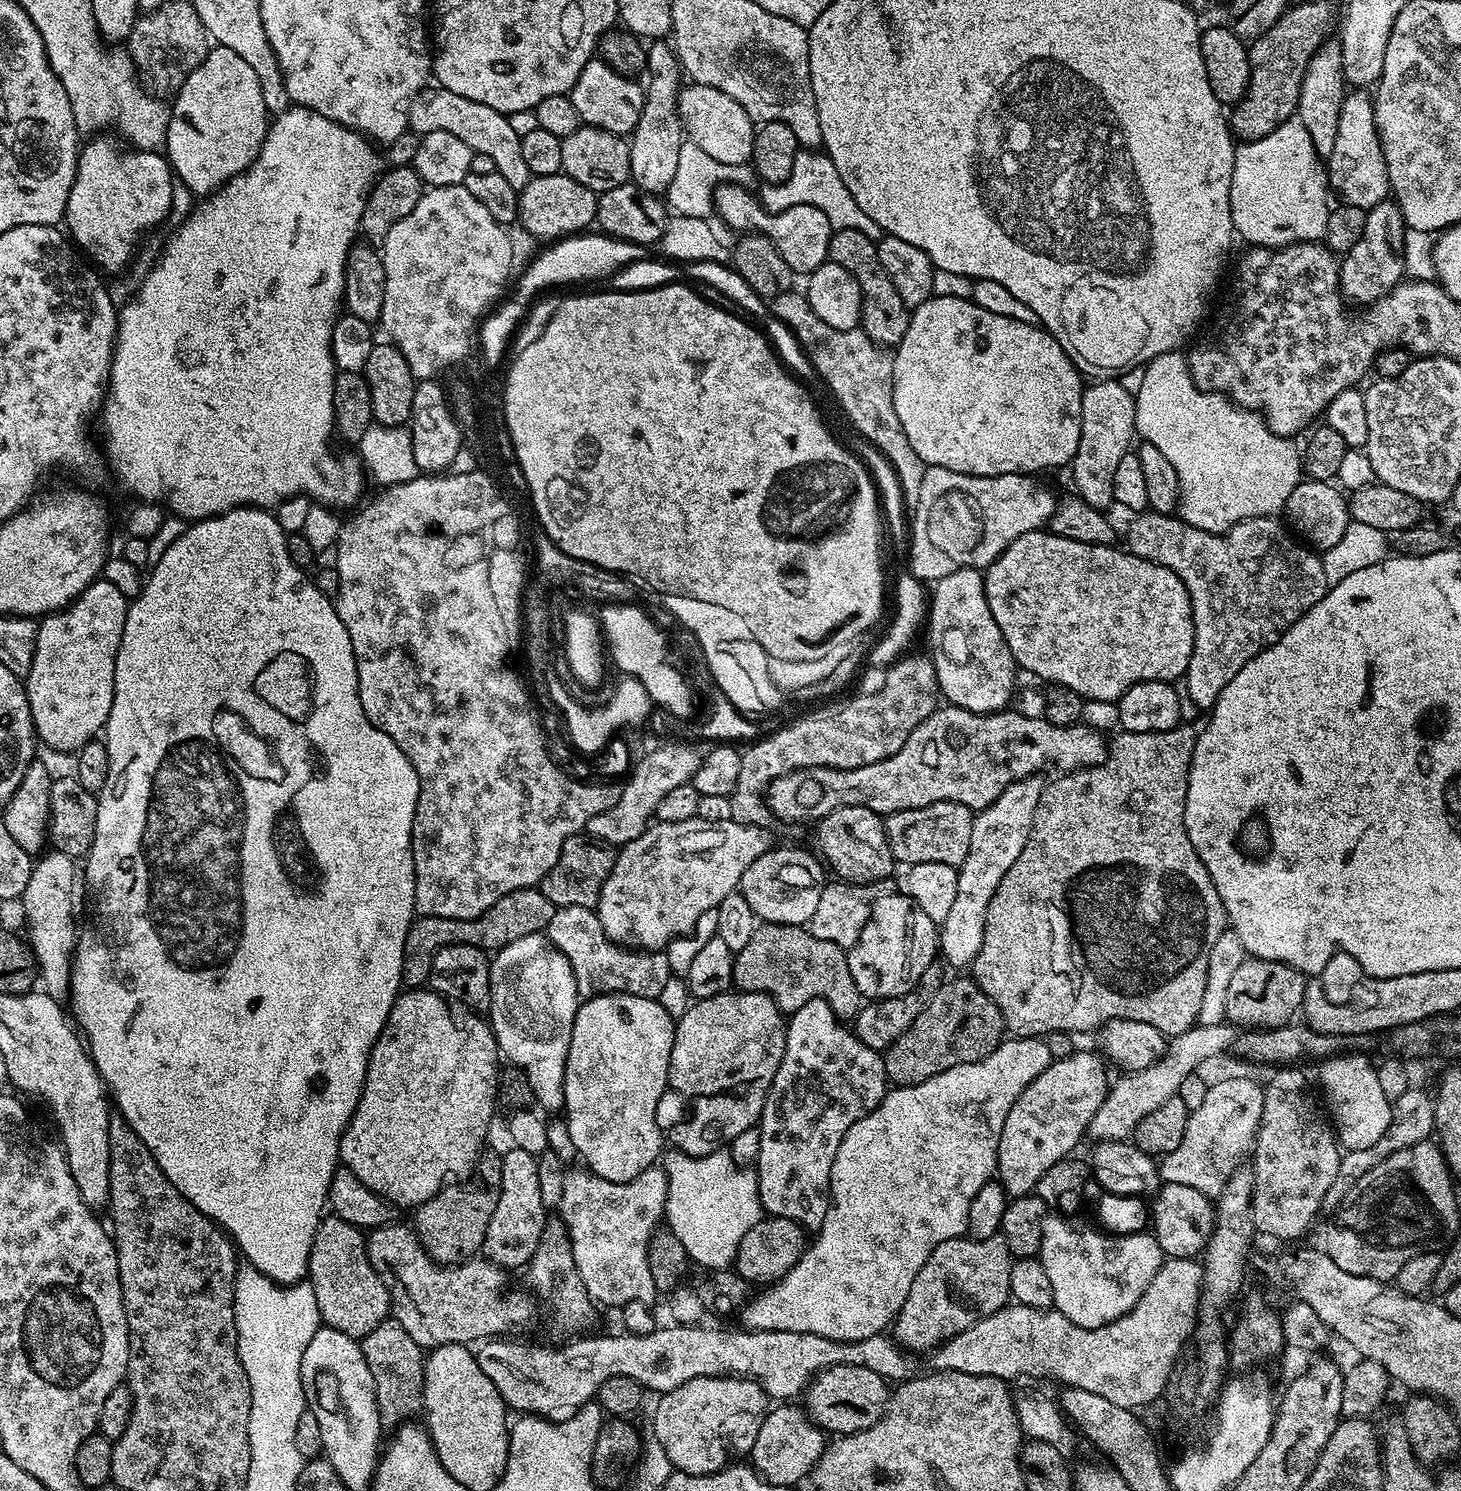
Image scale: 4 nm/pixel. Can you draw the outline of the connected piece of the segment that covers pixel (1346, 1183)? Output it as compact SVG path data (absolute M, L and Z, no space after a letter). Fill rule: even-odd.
M1409 1086L1391 1107L1392 1117L1389 1128L1382 1138L1374 1143L1374 1146L1367 1147L1366 1150L1345 1151L1341 1155L1338 1174L1334 1177L1334 1183L1331 1184L1330 1190L1326 1190L1323 1207L1325 1213L1335 1213L1336 1209L1340 1207L1340 1203L1346 1198L1348 1191L1358 1182L1358 1178L1362 1178L1362 1174L1374 1170L1374 1166L1378 1166L1383 1160L1390 1158L1390 1154L1394 1154L1398 1150L1406 1150L1406 1146L1414 1146L1418 1142L1428 1140L1433 1135L1434 1114L1429 1093L1427 1096L1426 1093L1419 1092L1416 1086Z

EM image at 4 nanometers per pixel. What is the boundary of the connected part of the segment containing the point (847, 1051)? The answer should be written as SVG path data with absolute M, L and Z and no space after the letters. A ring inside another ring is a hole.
M825 1000L806 1002L806 1006L787 1017L786 1023L786 1050L760 1115L761 1149L754 1171L760 1206L768 1216L790 1218L805 1230L819 1230L830 1203L828 1183L838 1146L842 1146L846 1130L850 1130L858 1118L866 1118L866 1114L880 1105L884 1093L889 1091L890 1081L884 1069L883 1055L860 1041L855 1031L842 1023Z

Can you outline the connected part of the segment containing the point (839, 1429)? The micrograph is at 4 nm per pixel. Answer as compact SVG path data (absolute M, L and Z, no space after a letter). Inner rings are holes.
M834 1366L825 1372L819 1372L808 1385L802 1396L802 1404L808 1413L809 1420L825 1433L849 1436L852 1432L861 1432L882 1414L888 1405L890 1395L889 1381L882 1379L874 1370L866 1370L866 1366Z

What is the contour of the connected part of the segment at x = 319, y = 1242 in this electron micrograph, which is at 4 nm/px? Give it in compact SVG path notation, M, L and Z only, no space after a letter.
M328 1214L321 1219L310 1250L306 1280L312 1285L314 1298L318 1298L321 1321L329 1328L347 1336L363 1338L366 1334L370 1334L370 1330L377 1328L383 1320L389 1319L392 1311L392 1295L388 1293L388 1287L384 1285L382 1278L370 1264L365 1233L361 1229L350 1226L350 1222L342 1222L342 1218Z

